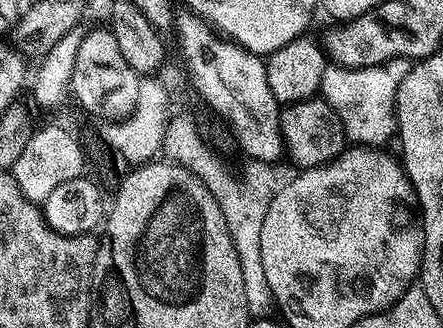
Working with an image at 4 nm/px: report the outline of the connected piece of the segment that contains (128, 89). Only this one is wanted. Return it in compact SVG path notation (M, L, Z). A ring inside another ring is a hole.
M90 29L80 44L70 79L69 90L78 98L79 105L98 119L124 120L136 109L139 82L140 77L132 65L128 65L128 61L124 61L120 54L120 44L114 34L108 29Z

